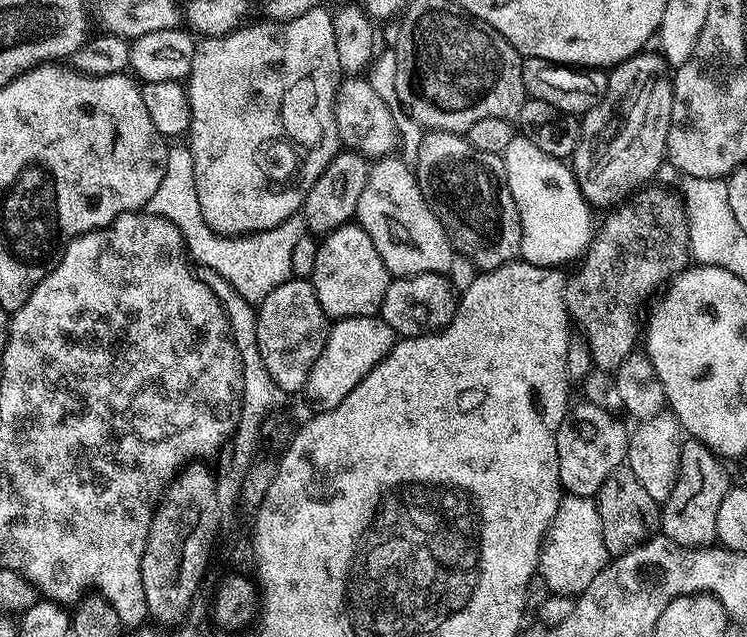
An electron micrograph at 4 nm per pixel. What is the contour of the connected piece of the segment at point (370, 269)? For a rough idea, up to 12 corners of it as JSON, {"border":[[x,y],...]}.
{"border":[[349,222],[319,241],[310,279],[324,313],[374,316],[390,274]]}

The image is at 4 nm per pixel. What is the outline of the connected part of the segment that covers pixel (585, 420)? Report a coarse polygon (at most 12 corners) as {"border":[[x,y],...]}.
{"border":[[587,402],[556,431],[560,487],[595,497],[629,429]]}

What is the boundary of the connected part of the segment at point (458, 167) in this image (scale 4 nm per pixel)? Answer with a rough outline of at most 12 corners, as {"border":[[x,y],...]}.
{"border":[[424,132],[416,181],[480,272],[520,256],[503,155]]}

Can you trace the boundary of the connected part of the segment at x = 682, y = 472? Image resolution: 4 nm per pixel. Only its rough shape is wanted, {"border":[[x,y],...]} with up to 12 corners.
{"border":[[701,440],[680,445],[658,528],[687,548],[717,543],[725,461]]}

